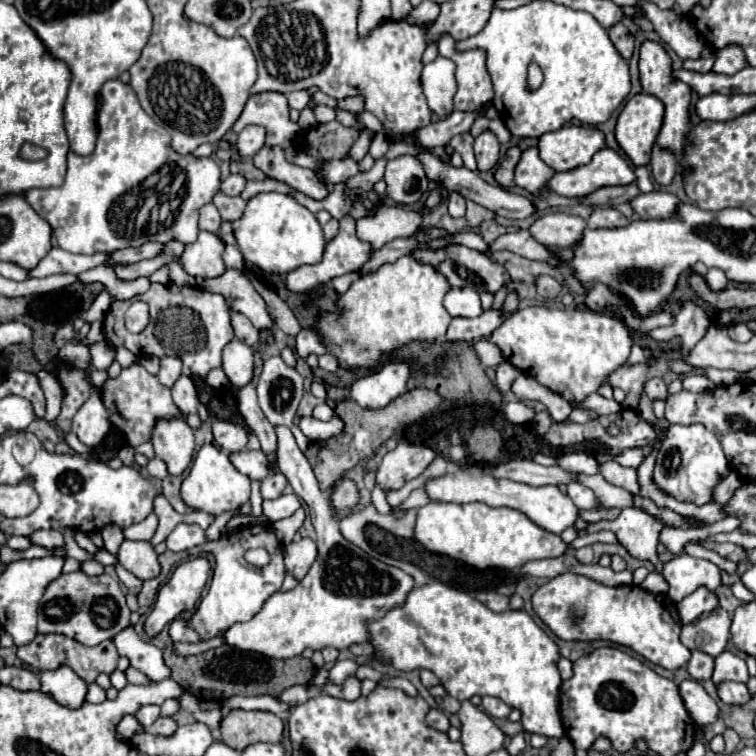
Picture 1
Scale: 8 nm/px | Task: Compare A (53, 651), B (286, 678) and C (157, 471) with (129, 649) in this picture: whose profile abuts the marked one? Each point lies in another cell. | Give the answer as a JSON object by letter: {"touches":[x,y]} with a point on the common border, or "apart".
{"A":{"touches":[115,647]},"B":{"touches":[162,656]},"C":"apart"}

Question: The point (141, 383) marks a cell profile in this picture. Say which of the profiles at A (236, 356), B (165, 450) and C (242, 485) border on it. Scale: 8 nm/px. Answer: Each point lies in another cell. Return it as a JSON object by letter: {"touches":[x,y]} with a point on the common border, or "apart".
{"A":"apart","B":{"touches":[160,418]},"C":"apart"}

